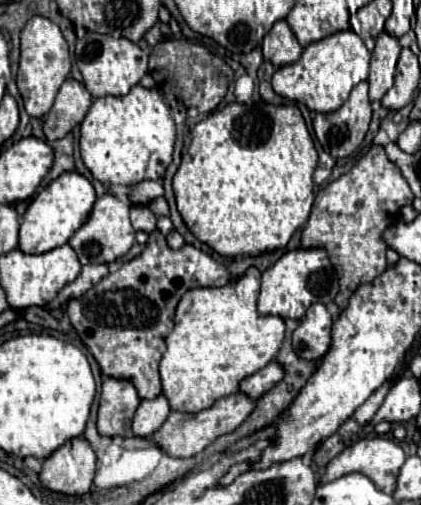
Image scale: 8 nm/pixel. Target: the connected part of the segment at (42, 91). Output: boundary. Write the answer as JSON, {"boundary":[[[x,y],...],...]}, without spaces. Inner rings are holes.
{"boundary":[[[33,16],[21,30],[21,60],[17,72],[17,88],[21,92],[25,110],[33,118],[41,118],[53,106],[59,86],[65,82],[71,70],[71,56],[67,42],[55,22],[43,16]]]}

